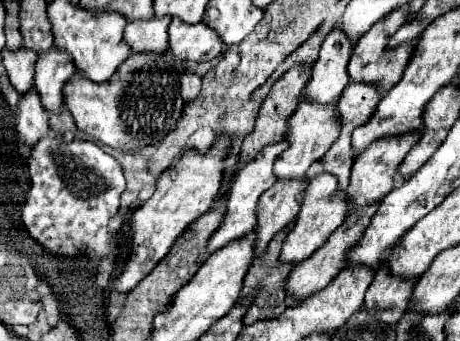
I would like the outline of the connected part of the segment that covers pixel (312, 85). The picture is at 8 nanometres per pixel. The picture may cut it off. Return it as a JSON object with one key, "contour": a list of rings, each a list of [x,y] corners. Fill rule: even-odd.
{"contour":[[[336,29],[324,39],[320,57],[312,67],[312,77],[304,89],[302,99],[316,101],[320,105],[332,105],[342,95],[342,89],[350,83],[346,77],[346,65],[352,49],[346,45],[346,37]]]}

